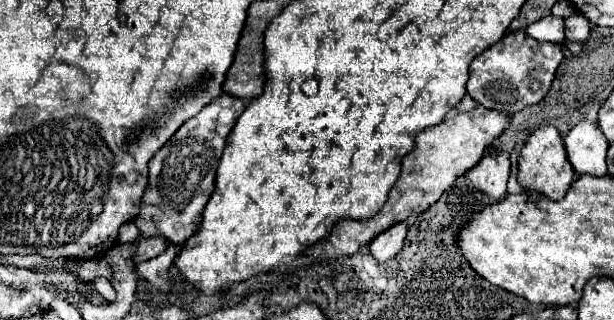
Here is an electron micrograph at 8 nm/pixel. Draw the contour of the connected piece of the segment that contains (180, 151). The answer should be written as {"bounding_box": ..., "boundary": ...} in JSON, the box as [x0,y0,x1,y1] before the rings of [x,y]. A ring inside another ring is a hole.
{"bounding_box":[135,94,245,246],"boundary":[[[223,94],[215,98],[211,106],[205,106],[195,118],[187,120],[173,136],[171,142],[151,158],[149,162],[149,184],[141,198],[141,210],[135,218],[143,238],[165,238],[175,246],[183,246],[187,238],[199,228],[201,214],[215,190],[215,170],[225,148],[225,138],[235,126],[239,114],[245,110],[243,100]],[[221,110],[233,114],[231,120],[221,120]]]}

